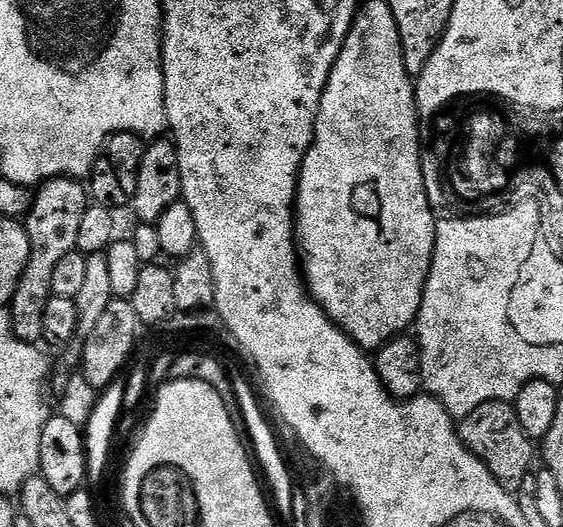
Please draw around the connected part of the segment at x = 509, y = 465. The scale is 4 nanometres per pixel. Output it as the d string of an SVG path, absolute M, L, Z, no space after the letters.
M499 399L478 405L474 413L459 420L460 439L475 455L480 458L494 473L494 477L502 486L513 493L517 492L528 472L533 470L532 447L534 441L526 437L526 429L522 429L522 421L518 421L518 413L511 402Z

